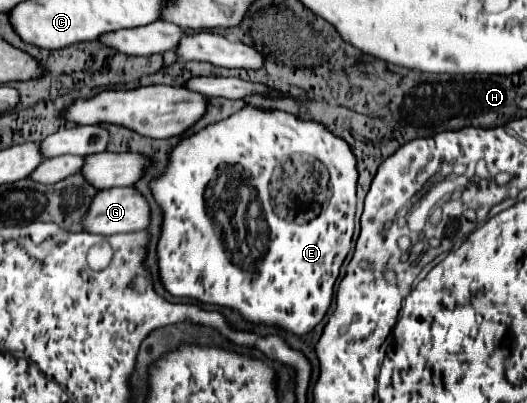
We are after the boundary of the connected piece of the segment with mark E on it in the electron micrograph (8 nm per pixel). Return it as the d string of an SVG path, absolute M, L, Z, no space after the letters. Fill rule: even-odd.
M245 105L231 117L219 123L211 123L189 137L183 137L175 147L169 149L167 167L161 173L161 177L149 183L163 215L161 233L157 241L159 281L173 297L187 297L205 305L227 307L239 313L247 323L275 327L293 335L305 335L329 311L333 301L333 285L351 249L351 239L355 229L357 177L359 171L357 171L355 155L351 147L347 147L345 139L331 135L331 131L323 127L323 123L315 123L313 119L297 119L297 115L279 109L263 111L261 107ZM237 171L245 171L249 175L249 185L257 191L257 207L253 207L255 191L247 185L247 175L239 175ZM245 199L249 199L249 205L255 209L253 213L261 215L261 223L257 219L253 221L247 217L247 225L243 229L243 241L241 241L243 257L239 257L237 255L239 251L233 253L227 251L229 249L227 239L223 239L223 227L225 227L223 215L227 217L227 213L241 209L241 203Z

